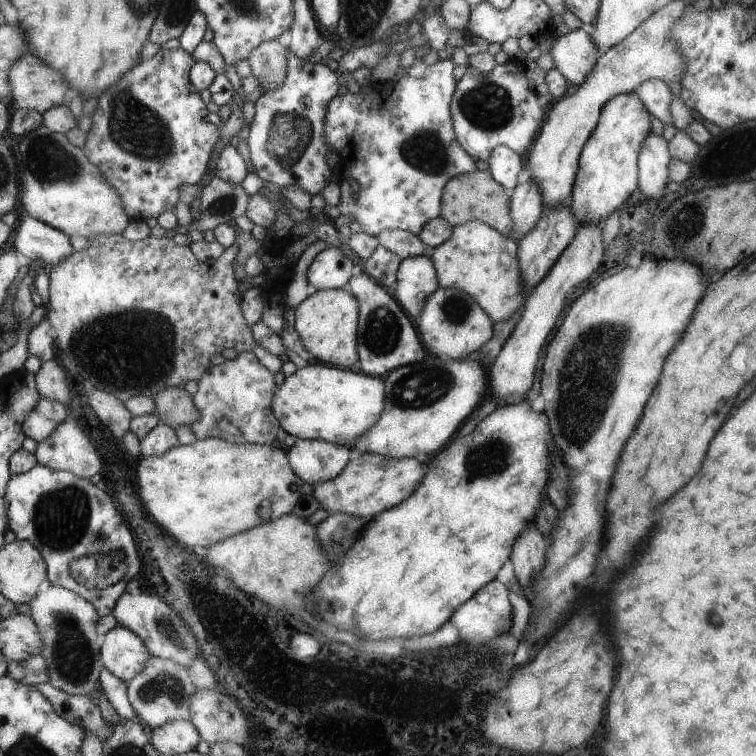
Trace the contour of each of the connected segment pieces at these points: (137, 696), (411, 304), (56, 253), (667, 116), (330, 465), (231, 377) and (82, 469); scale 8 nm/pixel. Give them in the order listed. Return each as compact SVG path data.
M152 656L146 663L145 669L127 684L130 704L138 719L150 730L176 719L188 721L193 694L197 692L197 689L186 667L180 666L173 660Z
M412 255L401 260L392 292L398 302L405 307L406 314L409 314L410 318L419 317L422 309L425 308L426 301L438 288L440 288L440 283L437 279L437 269L430 255Z
M30 215L22 216L16 225L12 244L23 256L32 260L42 260L55 267L64 262L74 252L70 236Z
M648 79L643 82L635 91L648 107L650 114L653 114L664 125L671 125L674 122L669 106L673 101L672 87L660 79Z
M302 439L289 448L294 473L302 481L315 485L339 475L350 459L361 454L356 449L320 439Z
M253 352L239 353L234 360L212 365L198 381L198 390L192 398L200 418L190 428L199 439L220 437L231 443L270 444L281 423L273 411L275 394L274 373Z
M69 417L42 442L35 451L38 463L57 471L68 471L81 479L90 479L100 472L102 462L76 420Z

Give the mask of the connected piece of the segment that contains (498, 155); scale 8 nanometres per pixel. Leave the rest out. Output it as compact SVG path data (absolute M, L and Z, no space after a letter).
M498 145L488 159L490 172L505 188L512 190L525 176L526 160L509 146Z

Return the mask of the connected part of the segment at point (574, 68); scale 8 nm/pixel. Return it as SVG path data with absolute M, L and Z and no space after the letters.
M586 27L576 29L563 37L555 37L550 51L552 51L556 69L572 85L577 86L580 86L586 77L593 73L593 68L599 59L597 43L593 41L592 34Z

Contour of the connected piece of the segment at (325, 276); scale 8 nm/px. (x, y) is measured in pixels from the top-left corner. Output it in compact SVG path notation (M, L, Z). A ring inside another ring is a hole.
M329 247L314 258L307 270L308 283L318 289L345 288L352 276L354 260L340 247Z

